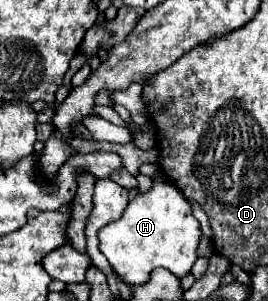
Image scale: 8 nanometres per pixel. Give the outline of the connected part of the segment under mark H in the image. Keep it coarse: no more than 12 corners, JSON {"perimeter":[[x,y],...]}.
{"perimeter":[[155,181],[99,231],[127,285],[157,267],[191,273],[201,229],[173,185]]}

